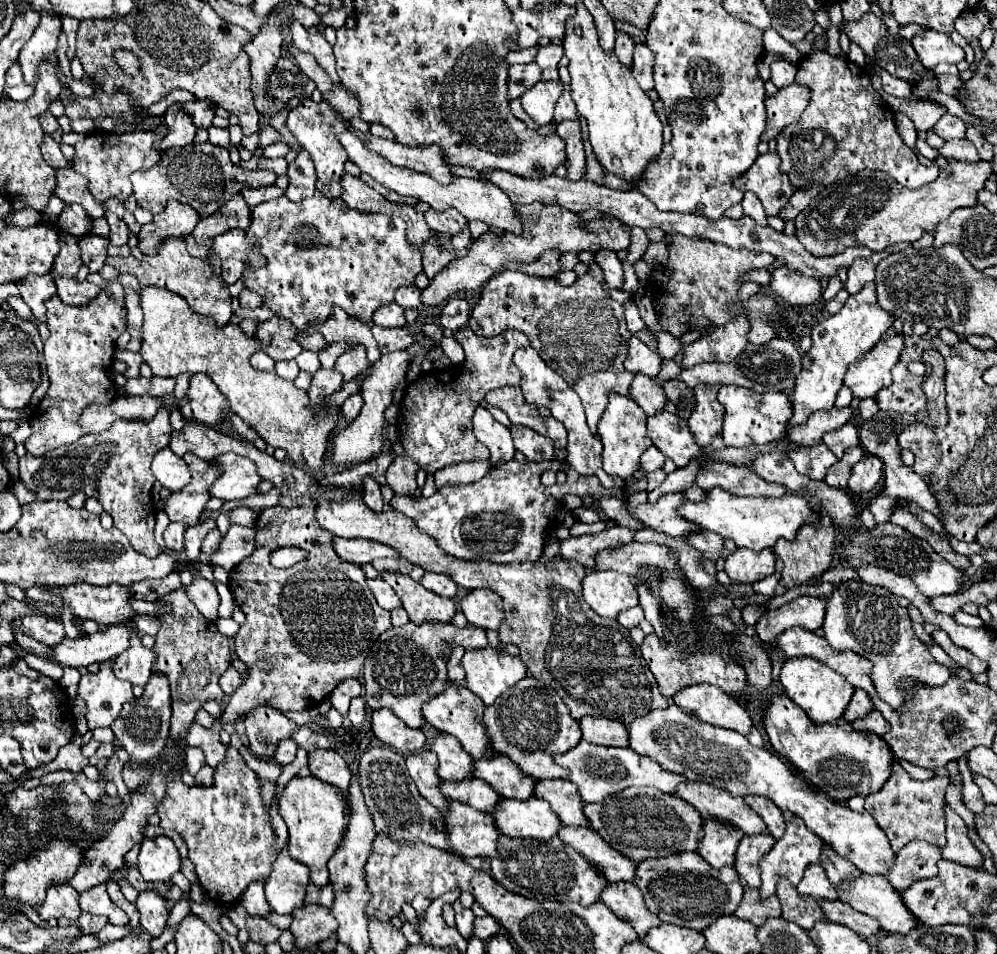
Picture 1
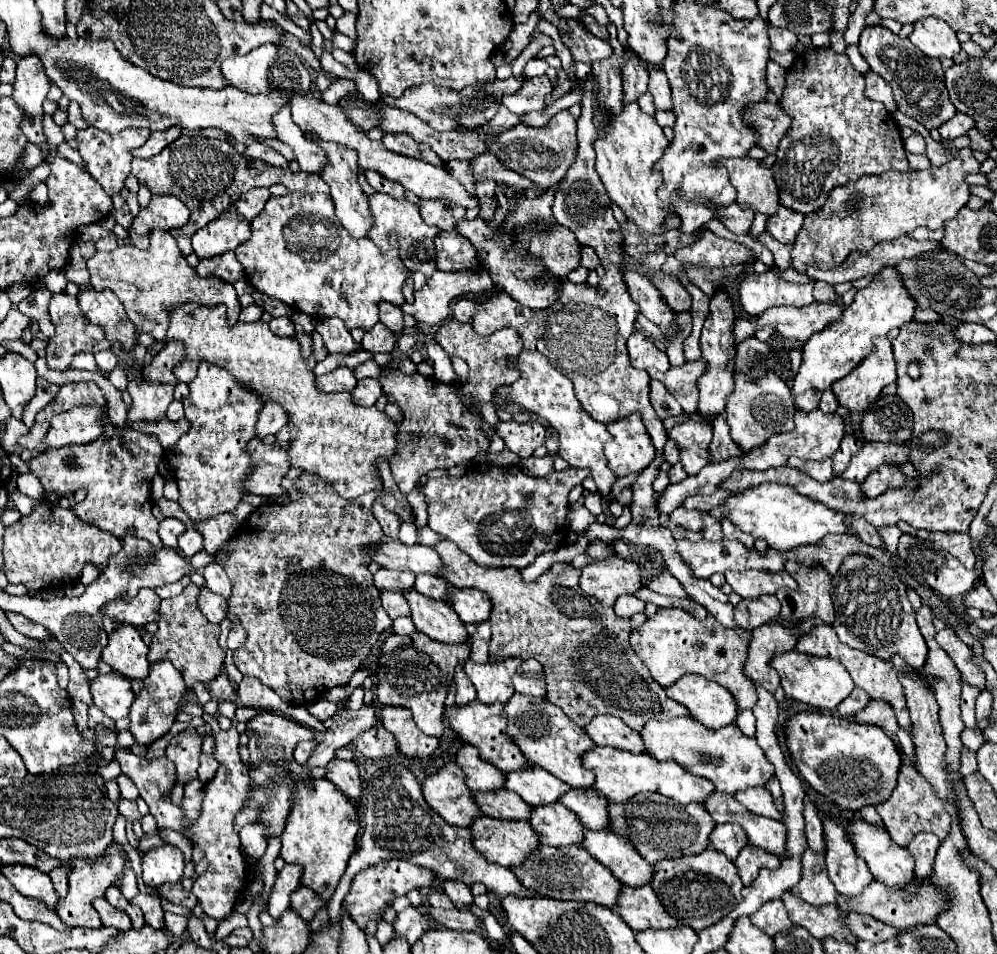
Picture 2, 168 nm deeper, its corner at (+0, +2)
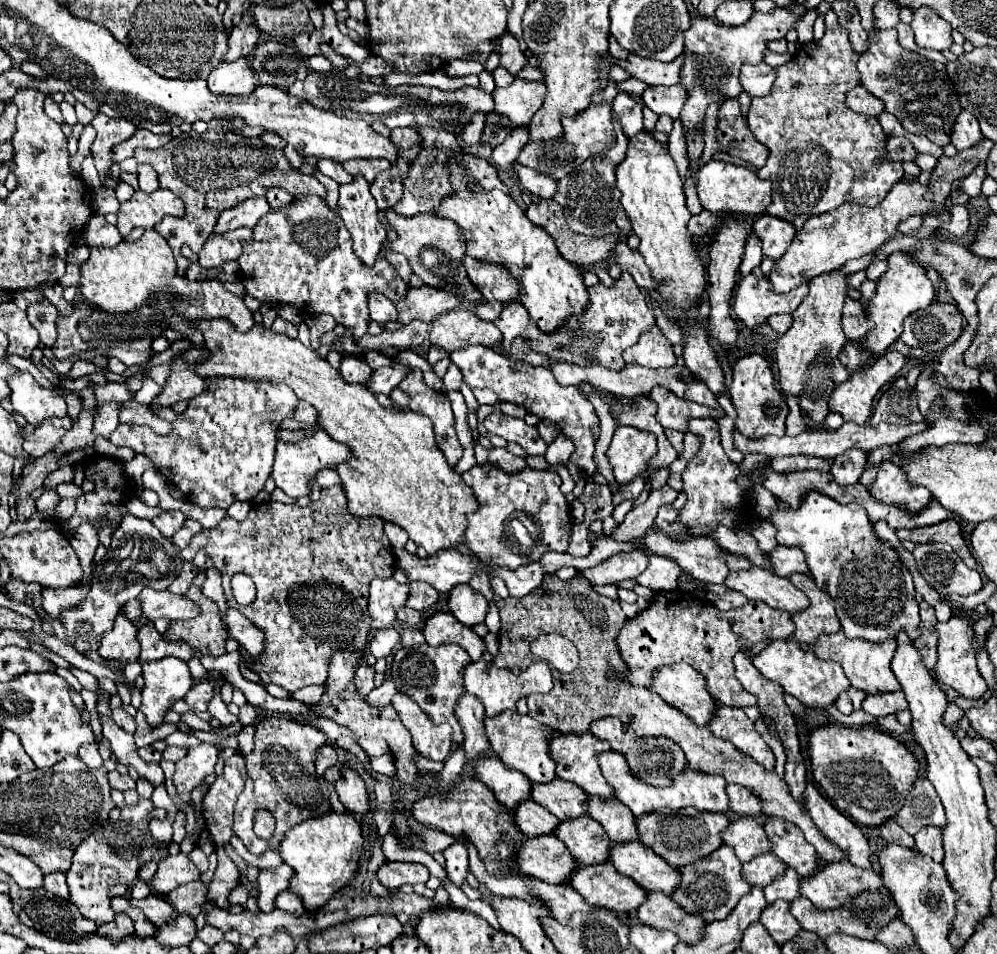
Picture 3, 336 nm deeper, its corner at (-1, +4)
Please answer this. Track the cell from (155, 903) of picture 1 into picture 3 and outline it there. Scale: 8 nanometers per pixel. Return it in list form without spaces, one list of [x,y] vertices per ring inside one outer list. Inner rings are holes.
[[[153,893],[149,897],[145,897],[145,899],[131,901],[131,903],[137,905],[139,909],[143,909],[143,913],[147,915],[147,919],[151,923],[155,923],[155,927],[159,927],[161,923],[167,923],[171,919],[171,915],[173,915],[173,907],[165,899],[157,897]]]

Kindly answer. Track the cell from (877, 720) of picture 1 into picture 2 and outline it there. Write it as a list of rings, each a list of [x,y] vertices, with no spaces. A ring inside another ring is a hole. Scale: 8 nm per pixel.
[[[870,701],[856,717],[854,721],[858,723],[868,723],[868,725],[876,725],[880,727],[888,737],[894,737],[898,731],[898,723],[896,723],[896,715],[894,709],[886,703],[886,701]]]

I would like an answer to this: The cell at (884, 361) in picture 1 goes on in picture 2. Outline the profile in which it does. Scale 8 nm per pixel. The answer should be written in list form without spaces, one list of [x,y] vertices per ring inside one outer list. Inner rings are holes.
[[[878,337],[876,339],[876,351],[866,357],[848,377],[836,381],[832,385],[832,393],[836,395],[836,401],[840,407],[846,407],[850,413],[864,413],[880,395],[880,391],[896,381],[896,361],[892,355],[892,345],[888,337]]]

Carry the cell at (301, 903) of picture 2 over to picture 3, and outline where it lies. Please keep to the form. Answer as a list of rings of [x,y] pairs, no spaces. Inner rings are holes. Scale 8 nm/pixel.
[[[283,891],[279,897],[277,897],[277,907],[283,909],[283,911],[289,911],[293,915],[303,915],[305,913],[305,907],[303,907],[303,901],[299,895],[295,895],[293,891]]]

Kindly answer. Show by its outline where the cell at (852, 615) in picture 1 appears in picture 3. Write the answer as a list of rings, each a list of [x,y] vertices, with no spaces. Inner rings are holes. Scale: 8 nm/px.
[[[809,491],[797,509],[791,509],[787,501],[777,499],[777,509],[767,517],[777,529],[777,543],[785,547],[801,547],[807,555],[807,565],[813,573],[817,587],[827,591],[837,605],[837,619],[841,629],[849,639],[865,639],[871,643],[883,643],[889,637],[897,637],[899,631],[905,631],[911,641],[915,641],[919,633],[919,605],[915,601],[915,587],[909,569],[899,561],[897,553],[889,547],[881,547],[877,543],[877,535],[873,533],[873,525],[869,525],[867,513],[861,505],[841,505],[831,497]]]

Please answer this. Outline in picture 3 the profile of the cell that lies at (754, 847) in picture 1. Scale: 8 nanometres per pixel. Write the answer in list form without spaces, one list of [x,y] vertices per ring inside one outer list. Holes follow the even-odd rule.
[[[763,853],[757,855],[755,859],[743,863],[743,879],[749,885],[759,885],[759,887],[767,887],[777,875],[783,875],[787,869],[787,865],[777,859],[773,853]]]

